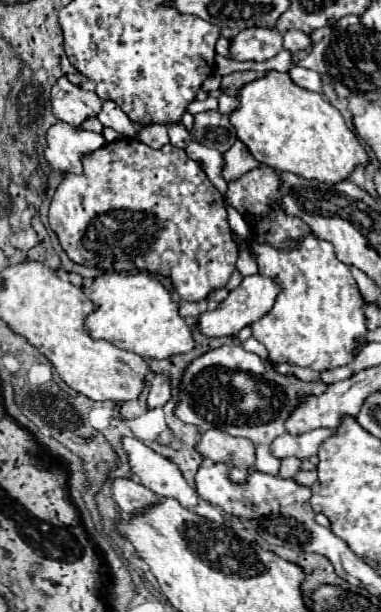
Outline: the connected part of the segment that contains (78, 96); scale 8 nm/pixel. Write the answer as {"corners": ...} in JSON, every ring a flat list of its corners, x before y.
{"corners":[[60,78,52,86,50,102,54,116,74,128,78,128,84,120,98,116,102,110,102,100,94,92,84,92,66,78]]}

